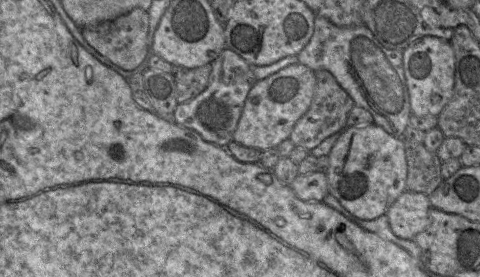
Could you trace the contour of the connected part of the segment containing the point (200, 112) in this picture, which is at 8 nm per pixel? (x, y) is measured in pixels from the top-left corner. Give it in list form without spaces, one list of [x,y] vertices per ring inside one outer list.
[[[224,48],[219,56],[210,63],[211,74],[205,90],[195,98],[178,104],[172,121],[196,131],[205,141],[225,148],[231,141],[234,141],[234,132],[243,112],[246,98],[253,86],[281,69],[298,63],[297,56],[288,56],[271,65],[253,65],[236,52]]]

